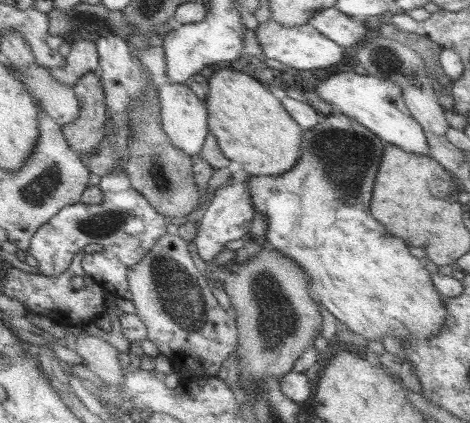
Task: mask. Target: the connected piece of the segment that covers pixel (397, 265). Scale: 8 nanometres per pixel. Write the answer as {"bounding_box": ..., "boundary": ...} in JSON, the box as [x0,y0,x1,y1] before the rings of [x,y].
{"bounding_box":[248,115,446,345],"boundary":[[[332,115],[326,116],[322,123],[317,123],[312,129],[303,130],[301,154],[290,171],[278,175],[264,175],[262,177],[249,177],[248,187],[251,195],[251,200],[255,211],[264,213],[265,218],[268,219],[268,228],[265,235],[262,237],[266,241],[266,247],[270,247],[292,261],[296,262],[305,274],[310,278],[309,293],[312,300],[318,302],[320,306],[326,308],[336,320],[338,324],[347,328],[349,331],[360,335],[366,341],[381,341],[386,335],[400,340],[401,345],[405,345],[406,340],[426,340],[440,332],[440,328],[444,326],[446,320],[446,310],[442,297],[436,291],[436,287],[432,283],[431,274],[426,270],[424,262],[410,254],[407,243],[403,239],[398,239],[396,236],[388,233],[388,230],[377,219],[372,217],[369,210],[371,197],[373,193],[373,185],[379,165],[381,164],[381,157],[385,150],[385,144],[370,130],[361,126],[354,118],[348,118],[346,115]]]}

